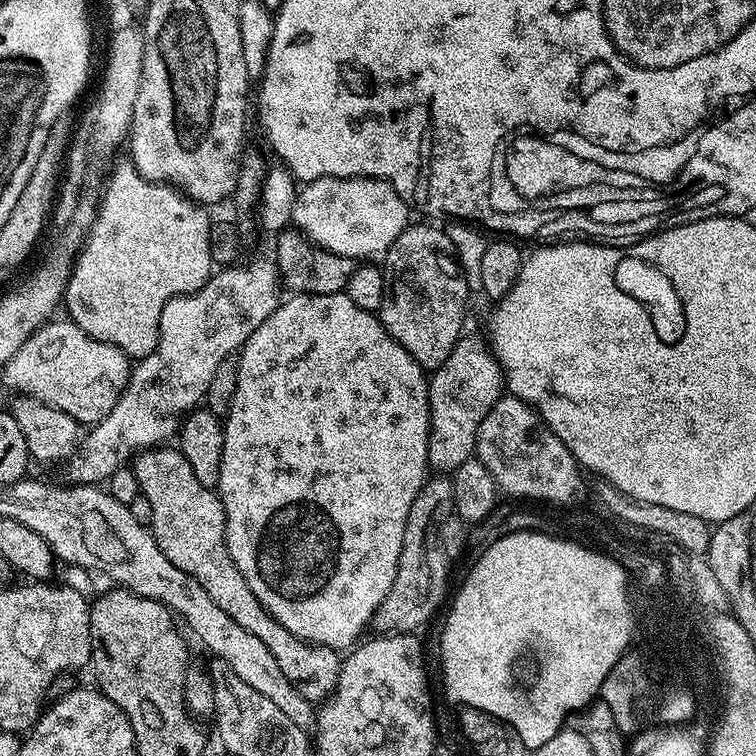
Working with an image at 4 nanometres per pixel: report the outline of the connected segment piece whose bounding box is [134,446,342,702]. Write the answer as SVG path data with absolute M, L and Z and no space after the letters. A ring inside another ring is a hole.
M152 447L142 451L135 457L134 471L140 483L140 491L151 505L153 522L152 537L158 542L162 554L178 566L186 574L193 576L210 594L218 607L242 630L250 630L254 638L266 645L266 650L274 654L274 662L286 678L302 694L302 698L313 702L323 702L332 695L338 682L342 656L337 649L323 648L321 644L307 644L302 638L290 634L286 626L282 626L254 598L254 590L242 578L242 570L234 566L234 558L230 558L230 550L226 546L226 514L219 495L213 489L202 486L198 478L194 478L194 470L190 470L190 462L180 453L179 447Z

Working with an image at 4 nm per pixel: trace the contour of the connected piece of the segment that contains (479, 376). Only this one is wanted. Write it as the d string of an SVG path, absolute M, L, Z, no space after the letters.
M461 335L459 342L454 346L450 358L442 362L432 373L428 382L428 401L430 402L430 426L432 433L428 439L428 462L437 473L451 474L462 462L473 459L476 451L476 435L478 426L482 426L482 418L490 414L494 402L505 391L506 385L500 370L500 363L485 337Z

